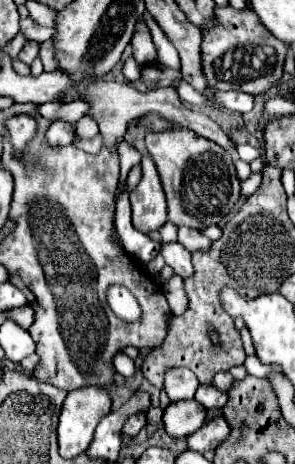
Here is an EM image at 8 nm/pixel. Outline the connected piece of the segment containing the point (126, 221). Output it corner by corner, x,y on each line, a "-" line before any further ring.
121,184
119,194
117,194
117,210
115,210
115,228
119,232
119,238
123,242
125,252
129,252
129,256
137,258
139,262
147,264
151,262
161,244
153,242
147,234
139,232
133,228
131,224
131,206
129,206
129,190
125,184

